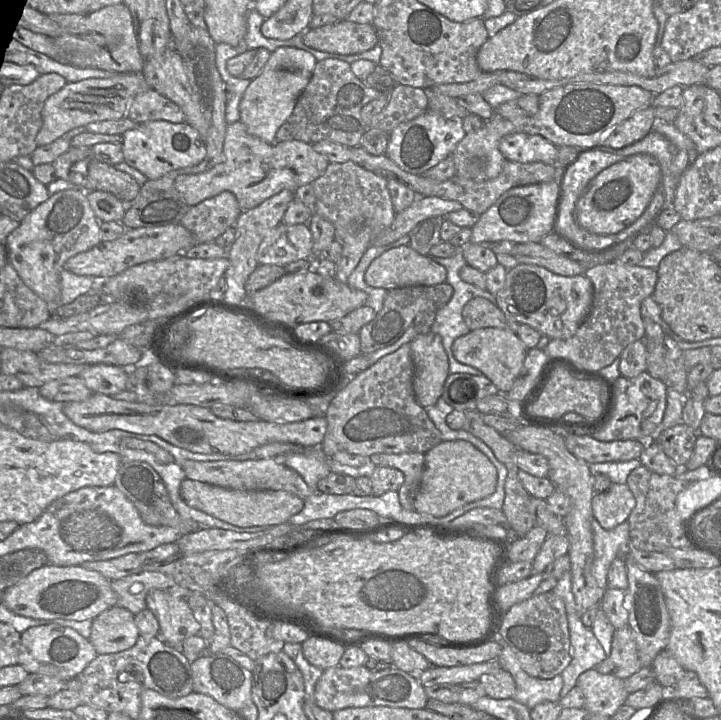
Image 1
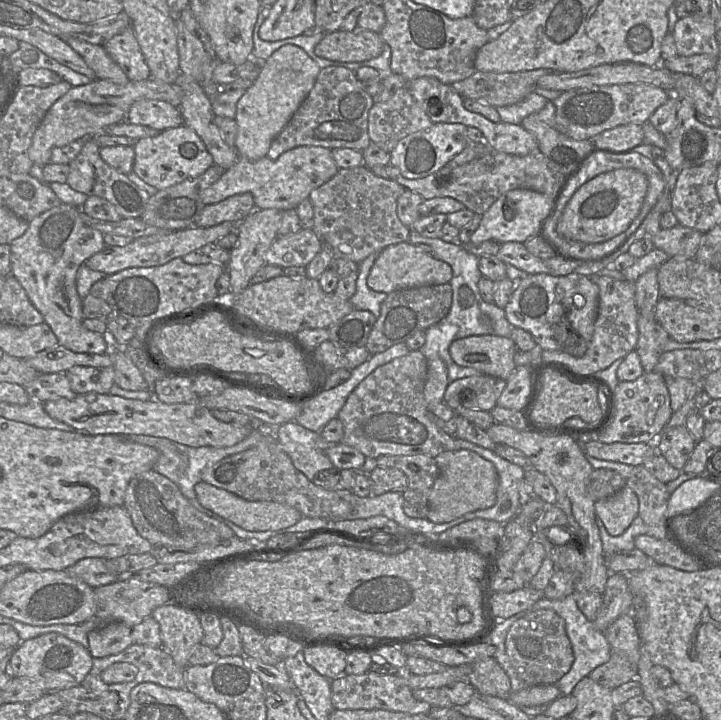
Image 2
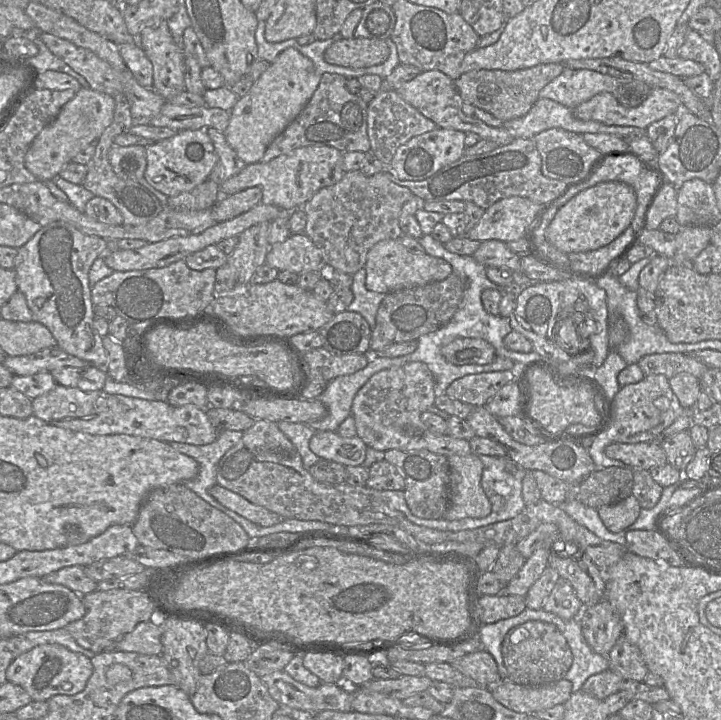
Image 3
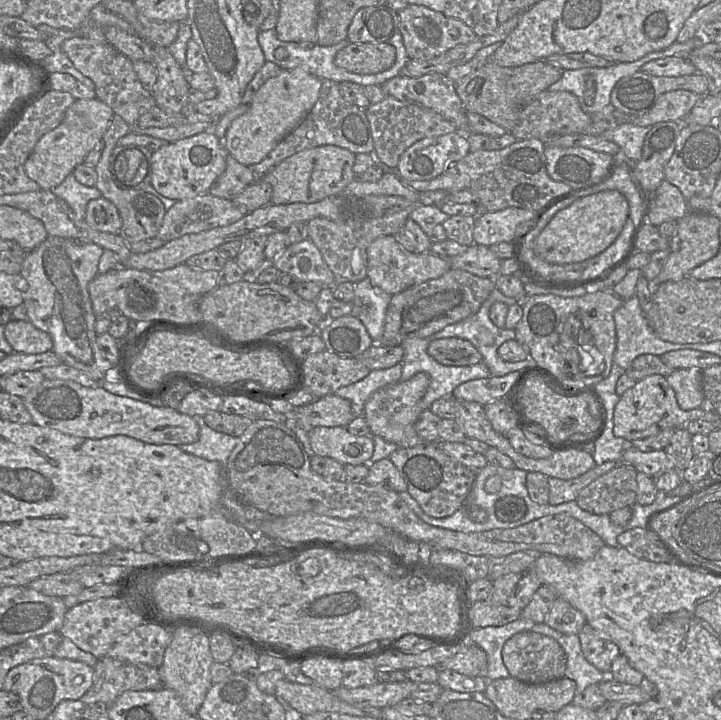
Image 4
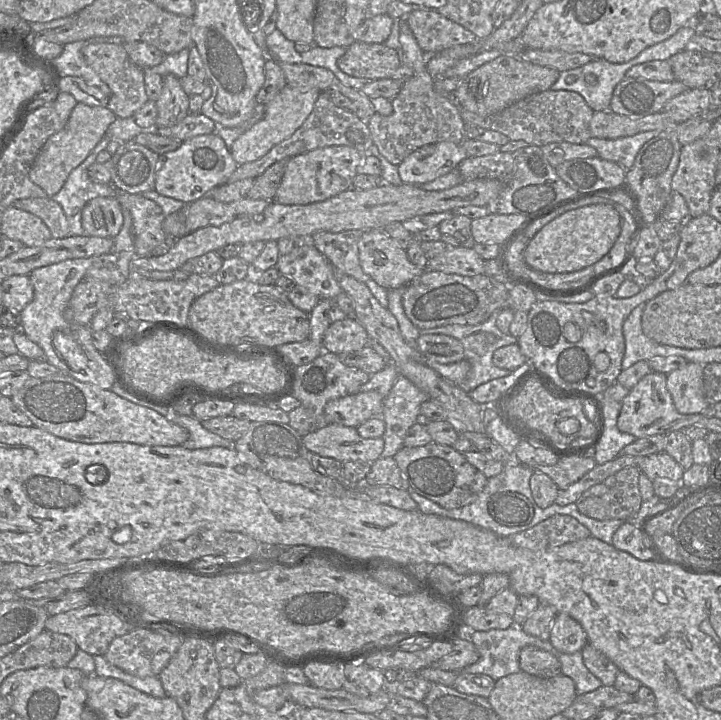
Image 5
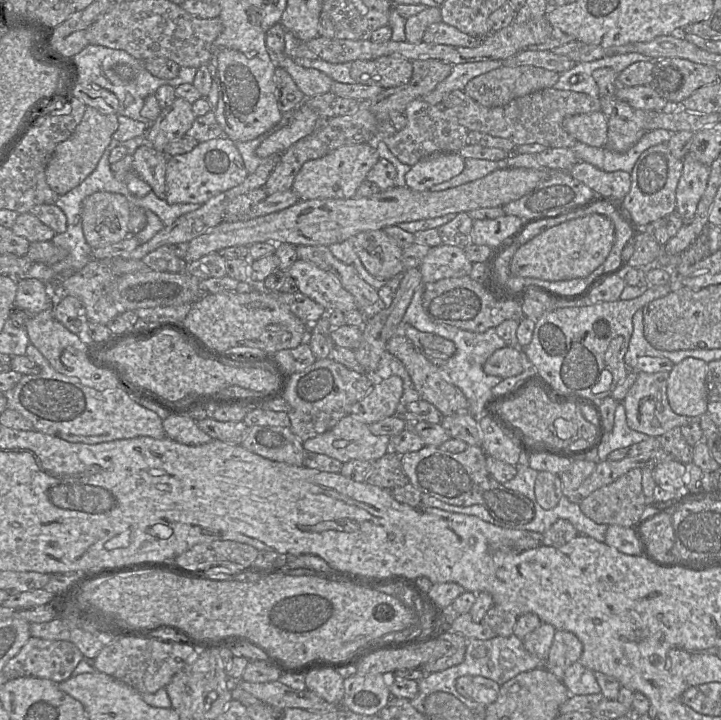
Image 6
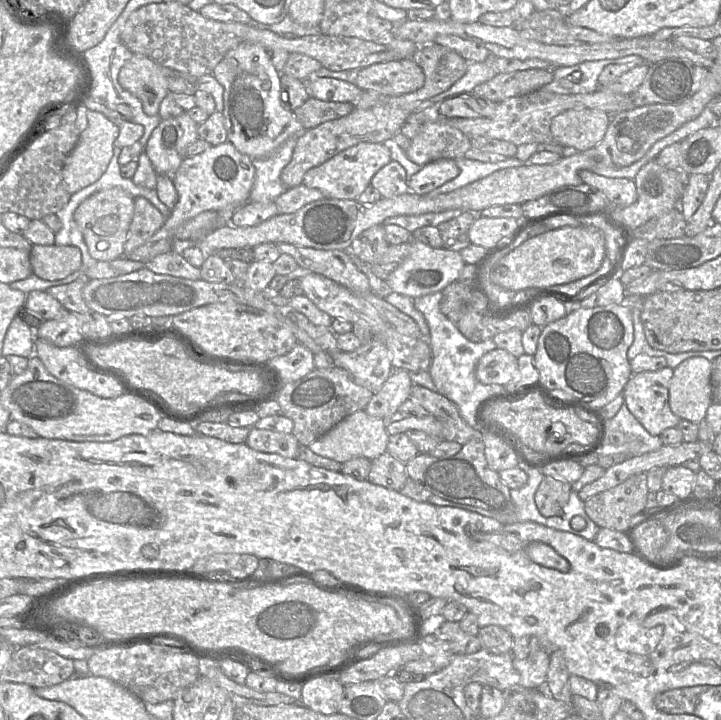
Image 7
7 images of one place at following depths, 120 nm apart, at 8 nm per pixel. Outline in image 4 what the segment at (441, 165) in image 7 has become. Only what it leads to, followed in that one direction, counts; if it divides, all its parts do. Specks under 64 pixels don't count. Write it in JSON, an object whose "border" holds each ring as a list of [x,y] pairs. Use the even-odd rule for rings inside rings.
{"border":[[[459,131],[424,138],[401,154],[395,175],[400,175],[406,180],[430,180],[469,152],[467,134]]]}

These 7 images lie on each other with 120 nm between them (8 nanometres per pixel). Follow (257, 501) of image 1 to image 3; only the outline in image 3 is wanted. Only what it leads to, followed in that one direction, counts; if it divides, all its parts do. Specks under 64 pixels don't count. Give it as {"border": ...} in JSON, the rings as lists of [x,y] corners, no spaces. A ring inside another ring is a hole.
{"border":[[[219,484],[209,489],[210,495],[226,508],[236,512],[247,520],[262,526],[269,527],[283,521],[282,516],[263,506],[251,503],[241,495],[222,487]]]}

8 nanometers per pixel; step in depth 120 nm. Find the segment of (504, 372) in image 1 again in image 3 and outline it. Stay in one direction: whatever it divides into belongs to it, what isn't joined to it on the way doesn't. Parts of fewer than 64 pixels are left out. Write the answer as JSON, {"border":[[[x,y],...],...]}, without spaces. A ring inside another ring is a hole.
{"border":[[[456,338],[441,347],[444,358],[455,365],[485,365],[496,357],[494,347],[480,338]]]}

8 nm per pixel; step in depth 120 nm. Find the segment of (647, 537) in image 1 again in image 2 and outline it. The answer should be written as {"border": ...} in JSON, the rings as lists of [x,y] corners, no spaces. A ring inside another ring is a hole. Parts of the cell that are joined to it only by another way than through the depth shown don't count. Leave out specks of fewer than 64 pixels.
{"border":[[[639,465],[634,467],[627,479],[627,486],[638,497],[638,516],[647,525],[647,535],[666,539],[663,521],[670,499],[667,484],[659,481],[643,465]]]}

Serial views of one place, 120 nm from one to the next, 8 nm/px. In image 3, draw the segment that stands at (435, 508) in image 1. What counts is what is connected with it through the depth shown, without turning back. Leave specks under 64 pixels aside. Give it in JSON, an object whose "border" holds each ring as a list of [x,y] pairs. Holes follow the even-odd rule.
{"border":[[[477,454],[447,457],[450,468],[450,505],[442,519],[484,518],[491,513],[491,502],[481,485],[483,463]]]}

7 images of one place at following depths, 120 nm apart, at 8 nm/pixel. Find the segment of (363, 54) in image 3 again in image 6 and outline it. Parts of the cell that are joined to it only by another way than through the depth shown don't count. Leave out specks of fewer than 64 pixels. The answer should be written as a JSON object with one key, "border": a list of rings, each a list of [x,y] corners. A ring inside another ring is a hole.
{"border":[[[401,55],[352,62],[350,75],[358,84],[377,85],[383,89],[407,84],[412,77],[412,61]]]}

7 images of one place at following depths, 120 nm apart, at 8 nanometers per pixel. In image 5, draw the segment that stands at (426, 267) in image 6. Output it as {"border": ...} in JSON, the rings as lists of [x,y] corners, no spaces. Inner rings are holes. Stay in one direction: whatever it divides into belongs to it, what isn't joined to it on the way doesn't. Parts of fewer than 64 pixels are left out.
{"border":[[[457,247],[450,248],[429,259],[427,270],[463,276],[476,276],[484,274],[484,264],[485,260],[473,248]]]}

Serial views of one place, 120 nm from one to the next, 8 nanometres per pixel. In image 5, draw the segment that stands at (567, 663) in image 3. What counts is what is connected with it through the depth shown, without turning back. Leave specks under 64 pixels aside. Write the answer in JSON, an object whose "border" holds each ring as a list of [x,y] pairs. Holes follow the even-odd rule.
{"border":[[[526,646],[519,654],[520,670],[539,678],[550,678],[561,674],[561,663],[551,653],[535,646]]]}

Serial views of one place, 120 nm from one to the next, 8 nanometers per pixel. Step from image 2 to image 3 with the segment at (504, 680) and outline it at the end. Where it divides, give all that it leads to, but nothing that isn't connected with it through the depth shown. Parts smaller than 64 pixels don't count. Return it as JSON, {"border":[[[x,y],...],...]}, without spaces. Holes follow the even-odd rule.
{"border":[[[486,650],[468,653],[452,661],[450,665],[475,680],[477,687],[491,688],[503,680],[496,661]]]}

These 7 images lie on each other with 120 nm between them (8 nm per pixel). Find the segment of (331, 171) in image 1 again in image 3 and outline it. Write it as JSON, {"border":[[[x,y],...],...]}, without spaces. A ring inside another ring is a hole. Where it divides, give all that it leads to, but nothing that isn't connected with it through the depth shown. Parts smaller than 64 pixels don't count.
{"border":[[[360,170],[345,172],[338,183],[320,189],[302,208],[307,217],[304,233],[321,251],[326,274],[328,270],[338,270],[353,275],[365,267],[368,251],[376,243],[398,239],[402,234],[399,226],[401,209],[413,197],[408,188],[392,182],[384,171],[372,176],[365,176]]]}

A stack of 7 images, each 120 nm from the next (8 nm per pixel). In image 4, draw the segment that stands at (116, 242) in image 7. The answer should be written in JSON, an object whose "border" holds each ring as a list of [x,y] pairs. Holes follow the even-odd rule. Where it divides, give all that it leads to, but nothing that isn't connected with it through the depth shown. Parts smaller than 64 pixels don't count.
{"border":[[[104,197],[87,203],[84,221],[92,229],[108,233],[119,233],[122,226],[116,206]]]}

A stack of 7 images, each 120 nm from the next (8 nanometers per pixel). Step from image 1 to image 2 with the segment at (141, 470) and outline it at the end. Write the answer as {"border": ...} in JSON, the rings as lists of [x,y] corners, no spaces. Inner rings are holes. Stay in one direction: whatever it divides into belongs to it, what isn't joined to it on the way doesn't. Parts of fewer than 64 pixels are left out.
{"border":[[[154,470],[143,472],[129,482],[123,506],[137,532],[153,546],[215,547],[236,536],[227,525],[196,509],[175,483]]]}

